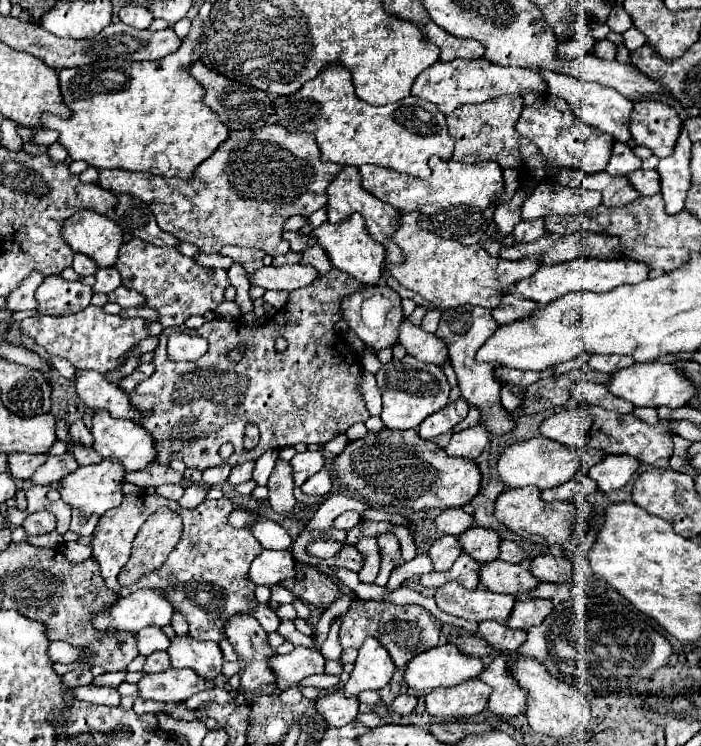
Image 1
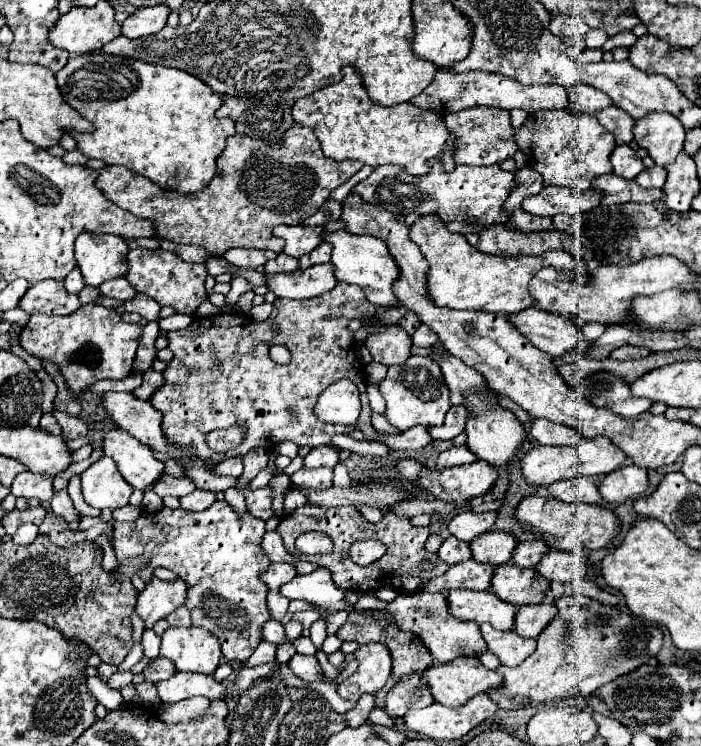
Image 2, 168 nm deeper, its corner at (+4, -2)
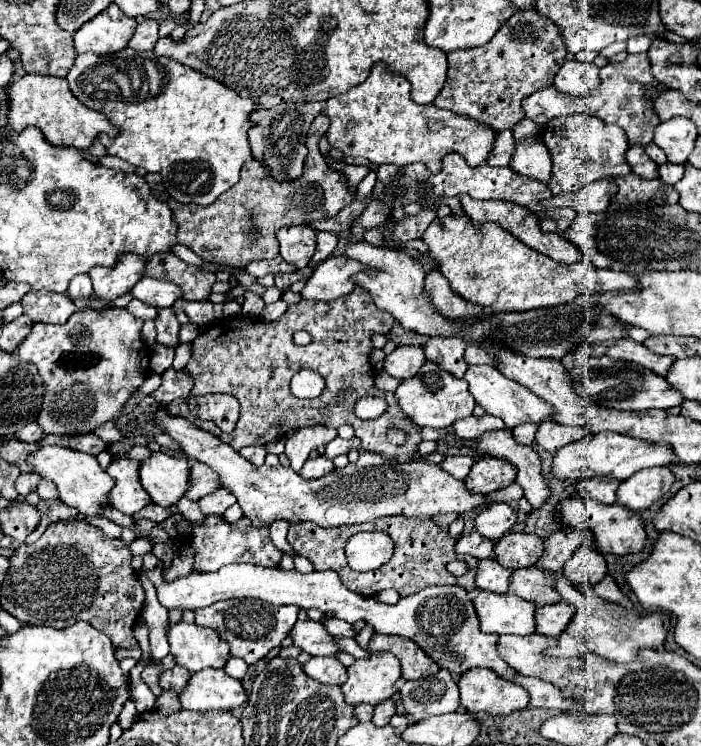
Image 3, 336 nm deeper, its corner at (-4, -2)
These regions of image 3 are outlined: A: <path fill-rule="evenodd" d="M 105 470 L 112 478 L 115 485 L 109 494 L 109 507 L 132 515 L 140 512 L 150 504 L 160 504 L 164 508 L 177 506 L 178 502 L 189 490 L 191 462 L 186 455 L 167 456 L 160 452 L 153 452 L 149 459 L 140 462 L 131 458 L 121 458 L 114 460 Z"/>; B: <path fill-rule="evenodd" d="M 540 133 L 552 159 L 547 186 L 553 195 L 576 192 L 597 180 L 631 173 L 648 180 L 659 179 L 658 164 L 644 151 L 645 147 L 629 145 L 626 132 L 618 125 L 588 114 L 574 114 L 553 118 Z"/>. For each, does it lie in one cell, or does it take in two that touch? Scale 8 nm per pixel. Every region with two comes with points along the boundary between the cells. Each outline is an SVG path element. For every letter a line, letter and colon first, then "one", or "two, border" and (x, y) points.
A: two, border (141, 462), (138, 466), (138, 477), (143, 489), (151, 500)
B: two, border (629, 145), (625, 156), (632, 172)

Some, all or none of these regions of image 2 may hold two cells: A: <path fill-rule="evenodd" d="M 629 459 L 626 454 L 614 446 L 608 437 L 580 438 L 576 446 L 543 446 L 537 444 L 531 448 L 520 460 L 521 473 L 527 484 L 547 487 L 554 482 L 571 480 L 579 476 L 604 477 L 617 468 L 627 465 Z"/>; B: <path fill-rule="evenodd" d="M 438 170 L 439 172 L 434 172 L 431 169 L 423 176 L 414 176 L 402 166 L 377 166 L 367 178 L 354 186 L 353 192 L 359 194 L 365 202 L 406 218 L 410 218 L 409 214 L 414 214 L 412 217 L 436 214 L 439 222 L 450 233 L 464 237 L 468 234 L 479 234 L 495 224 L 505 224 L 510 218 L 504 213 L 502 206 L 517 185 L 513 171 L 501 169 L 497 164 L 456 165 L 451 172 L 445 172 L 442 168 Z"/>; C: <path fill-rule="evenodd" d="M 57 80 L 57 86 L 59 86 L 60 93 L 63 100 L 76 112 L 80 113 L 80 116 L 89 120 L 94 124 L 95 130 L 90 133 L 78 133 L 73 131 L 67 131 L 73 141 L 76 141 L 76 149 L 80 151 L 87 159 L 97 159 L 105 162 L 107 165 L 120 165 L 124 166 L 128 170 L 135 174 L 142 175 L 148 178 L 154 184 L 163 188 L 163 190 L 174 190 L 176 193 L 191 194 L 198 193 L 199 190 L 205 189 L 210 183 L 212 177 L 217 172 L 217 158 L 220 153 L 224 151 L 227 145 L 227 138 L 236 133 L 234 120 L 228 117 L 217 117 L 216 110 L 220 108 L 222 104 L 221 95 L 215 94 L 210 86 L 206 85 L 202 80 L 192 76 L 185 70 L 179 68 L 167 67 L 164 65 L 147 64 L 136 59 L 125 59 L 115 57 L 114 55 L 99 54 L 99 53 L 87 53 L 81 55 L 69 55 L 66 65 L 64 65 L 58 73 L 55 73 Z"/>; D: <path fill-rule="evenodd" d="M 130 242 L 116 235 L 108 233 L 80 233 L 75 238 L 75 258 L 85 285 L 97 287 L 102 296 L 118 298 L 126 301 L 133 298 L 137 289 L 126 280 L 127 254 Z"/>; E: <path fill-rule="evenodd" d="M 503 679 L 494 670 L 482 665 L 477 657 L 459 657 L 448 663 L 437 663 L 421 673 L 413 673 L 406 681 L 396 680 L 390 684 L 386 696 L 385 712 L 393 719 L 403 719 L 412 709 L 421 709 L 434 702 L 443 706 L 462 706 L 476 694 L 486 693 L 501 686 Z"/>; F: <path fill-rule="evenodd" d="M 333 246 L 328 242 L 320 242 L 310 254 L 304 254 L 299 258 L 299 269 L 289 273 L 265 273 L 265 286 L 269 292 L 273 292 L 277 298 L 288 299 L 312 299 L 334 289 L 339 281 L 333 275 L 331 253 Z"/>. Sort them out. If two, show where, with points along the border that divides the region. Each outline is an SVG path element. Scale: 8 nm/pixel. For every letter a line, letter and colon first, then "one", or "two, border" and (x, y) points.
A: one
B: one
C: one
D: two, border (124, 277), (113, 277), (96, 286)
E: two, border (420, 674), (422, 684), (435, 701)
F: two, border (330, 263), (315, 263), (299, 269)

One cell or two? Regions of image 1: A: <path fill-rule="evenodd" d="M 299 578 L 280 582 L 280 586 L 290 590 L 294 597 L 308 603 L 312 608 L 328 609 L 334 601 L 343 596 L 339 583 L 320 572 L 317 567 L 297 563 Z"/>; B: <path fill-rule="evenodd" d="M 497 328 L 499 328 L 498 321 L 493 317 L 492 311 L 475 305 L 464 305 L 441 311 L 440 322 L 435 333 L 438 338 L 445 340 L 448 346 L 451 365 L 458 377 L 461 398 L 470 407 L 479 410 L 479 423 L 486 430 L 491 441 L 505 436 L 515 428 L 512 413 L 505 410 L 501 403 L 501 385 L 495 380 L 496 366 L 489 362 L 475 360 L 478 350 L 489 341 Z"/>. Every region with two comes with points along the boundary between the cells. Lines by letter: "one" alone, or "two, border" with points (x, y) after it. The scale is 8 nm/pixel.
A: one
B: one

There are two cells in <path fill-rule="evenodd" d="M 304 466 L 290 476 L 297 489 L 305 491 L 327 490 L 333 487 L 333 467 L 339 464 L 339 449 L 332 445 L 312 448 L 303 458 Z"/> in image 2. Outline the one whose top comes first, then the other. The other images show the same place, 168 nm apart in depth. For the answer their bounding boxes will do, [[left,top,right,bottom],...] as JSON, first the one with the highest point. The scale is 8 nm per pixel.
[[302,445,339,470],[290,467,333,492]]

